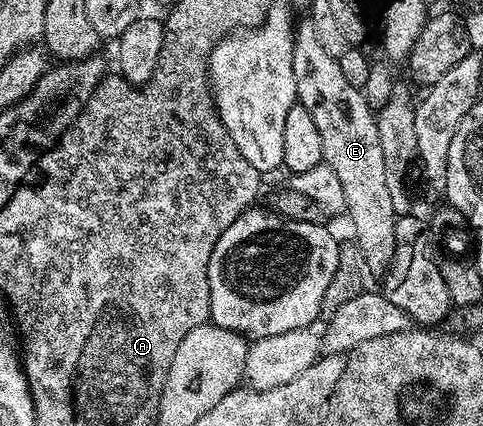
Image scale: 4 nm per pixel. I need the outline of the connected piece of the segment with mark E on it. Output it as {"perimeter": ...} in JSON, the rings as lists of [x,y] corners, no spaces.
{"perimeter":[[[311,21],[298,22],[293,32],[293,60],[295,61],[295,89],[297,102],[311,113],[315,126],[319,129],[319,137],[323,140],[323,162],[339,176],[343,184],[345,211],[353,222],[352,242],[356,243],[359,253],[367,261],[369,271],[384,276],[393,261],[395,253],[395,225],[398,221],[395,205],[391,205],[391,189],[387,189],[387,169],[383,169],[383,148],[379,146],[379,129],[377,116],[371,108],[366,92],[362,88],[350,85],[339,70],[339,61],[323,49],[319,41],[319,33],[315,33],[315,25]]]}

